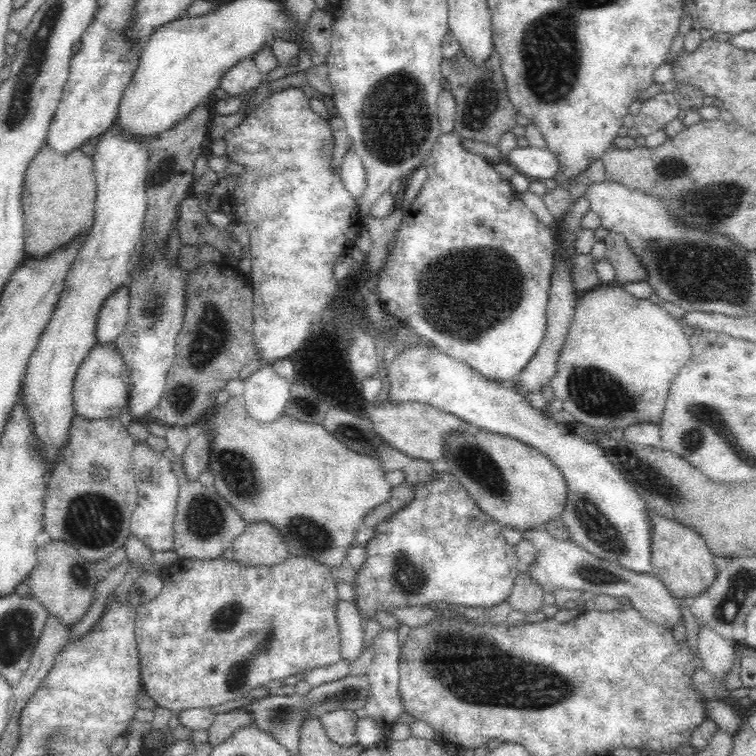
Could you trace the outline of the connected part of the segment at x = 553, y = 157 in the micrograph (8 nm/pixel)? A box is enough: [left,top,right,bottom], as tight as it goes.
[503,147,560,180]

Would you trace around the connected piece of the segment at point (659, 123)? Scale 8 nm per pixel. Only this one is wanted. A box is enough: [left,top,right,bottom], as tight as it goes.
[634,91,681,136]

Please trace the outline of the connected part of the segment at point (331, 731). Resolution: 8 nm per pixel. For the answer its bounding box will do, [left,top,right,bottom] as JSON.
[319,710,358,746]

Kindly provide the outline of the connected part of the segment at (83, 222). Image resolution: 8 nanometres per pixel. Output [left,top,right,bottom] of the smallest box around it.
[22,142,95,259]

